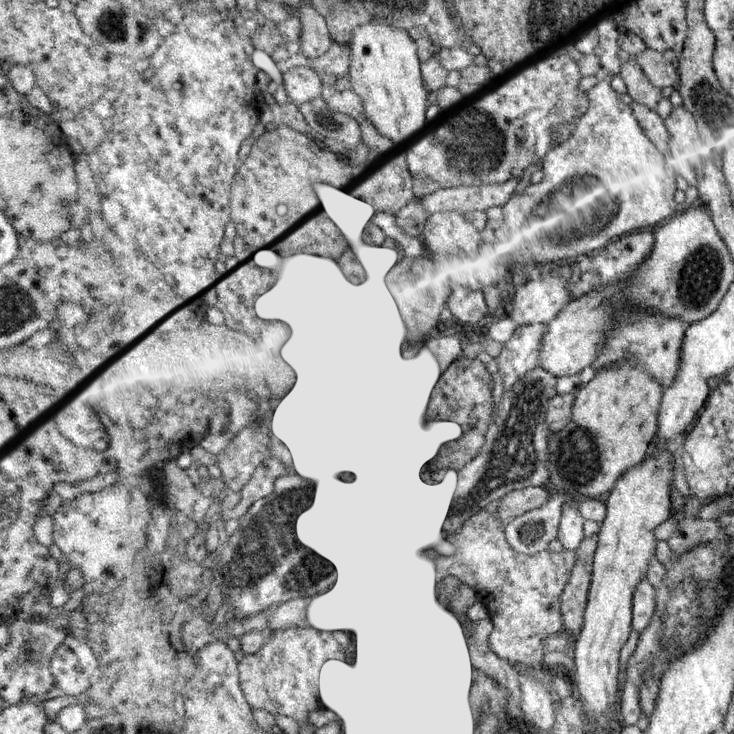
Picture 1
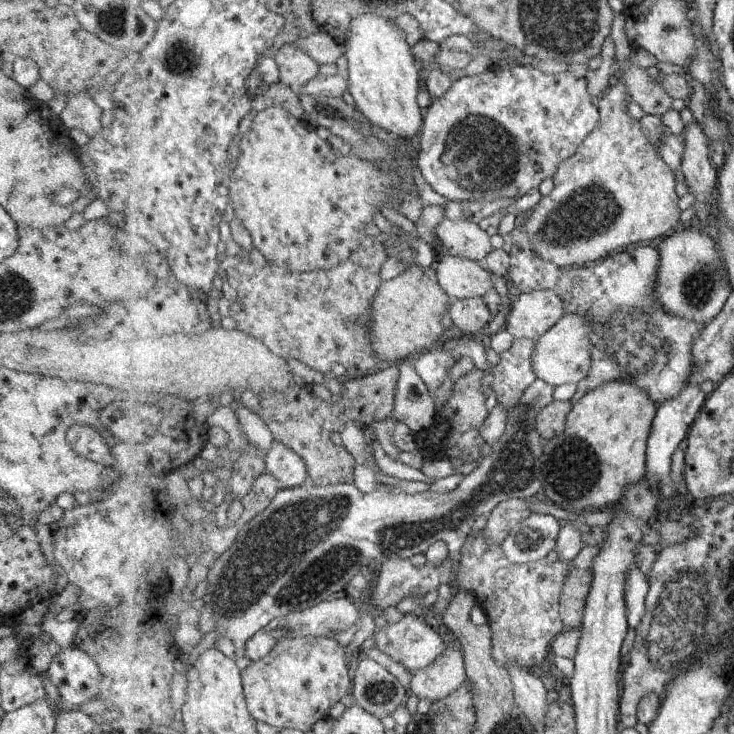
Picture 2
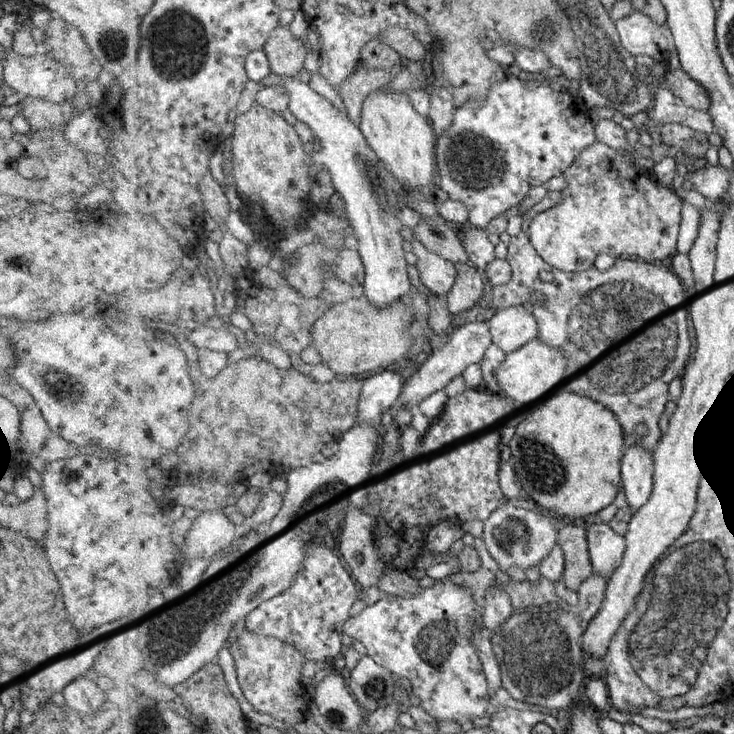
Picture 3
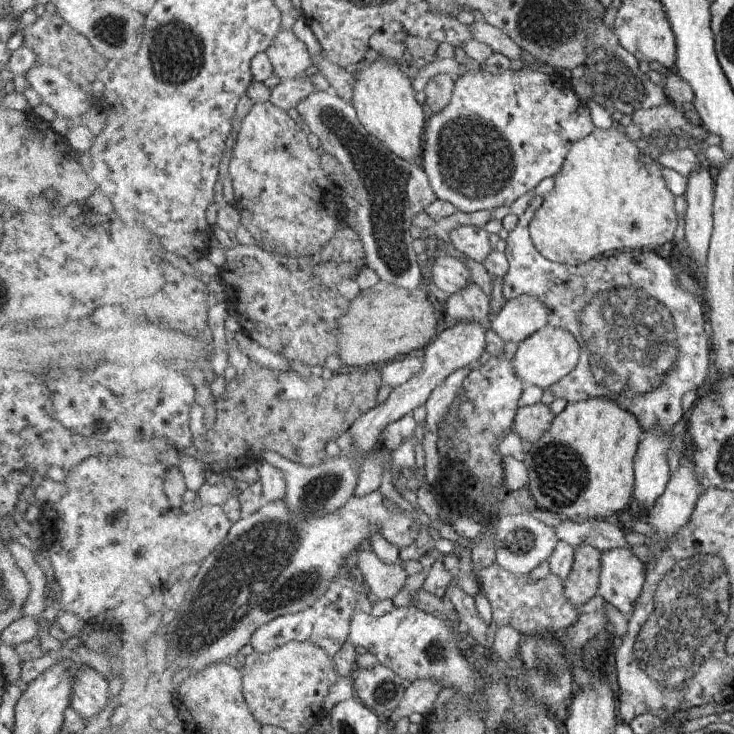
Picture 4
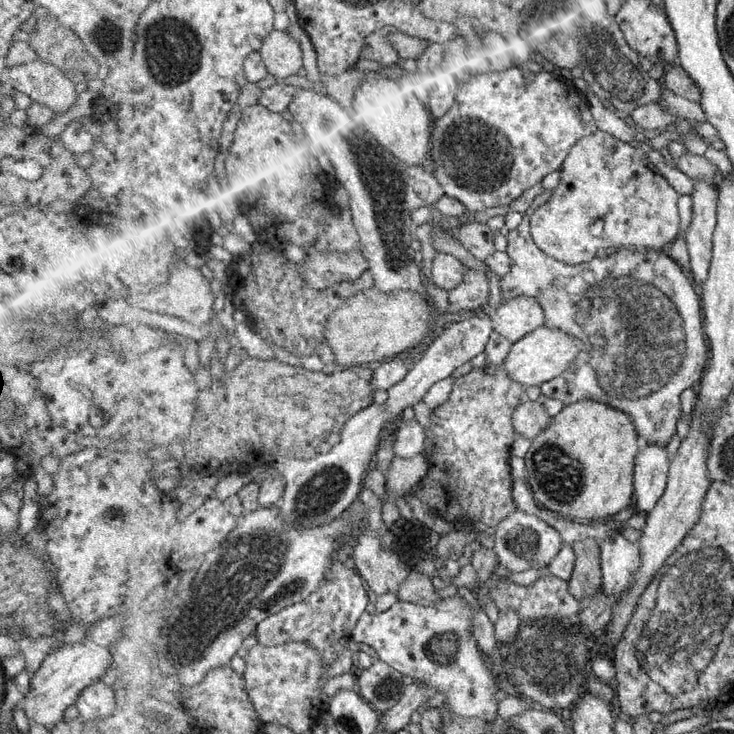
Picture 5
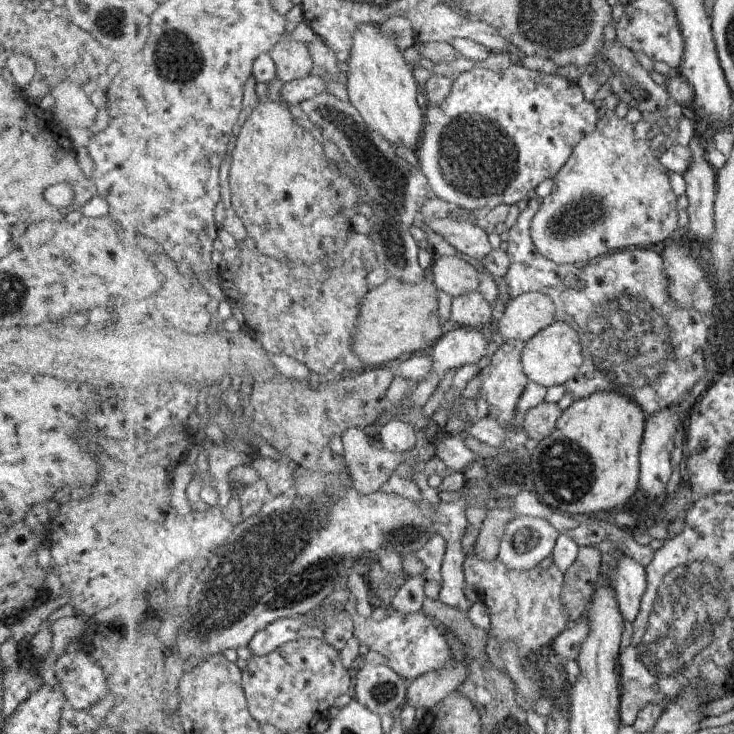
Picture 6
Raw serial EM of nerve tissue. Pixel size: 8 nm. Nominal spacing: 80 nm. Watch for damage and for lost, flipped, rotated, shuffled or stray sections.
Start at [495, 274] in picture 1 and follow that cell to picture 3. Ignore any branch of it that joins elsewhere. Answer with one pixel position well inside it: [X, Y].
[438, 274]

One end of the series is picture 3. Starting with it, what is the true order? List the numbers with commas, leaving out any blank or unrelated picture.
3, 5, 4, 6, 2, 1

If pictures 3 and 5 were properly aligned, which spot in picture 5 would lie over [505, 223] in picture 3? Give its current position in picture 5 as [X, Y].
[506, 217]

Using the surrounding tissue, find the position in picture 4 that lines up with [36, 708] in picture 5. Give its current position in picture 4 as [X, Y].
[32, 710]

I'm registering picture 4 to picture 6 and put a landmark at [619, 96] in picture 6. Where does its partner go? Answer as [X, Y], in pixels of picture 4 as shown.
[619, 96]

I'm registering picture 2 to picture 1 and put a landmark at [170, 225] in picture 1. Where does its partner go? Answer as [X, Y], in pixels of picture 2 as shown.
[169, 217]

